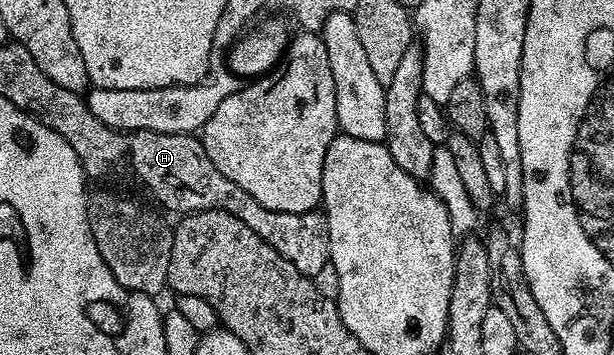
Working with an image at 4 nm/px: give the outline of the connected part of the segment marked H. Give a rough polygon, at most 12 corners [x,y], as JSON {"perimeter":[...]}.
{"perimeter":[[128,134],[138,179],[177,215],[227,211],[308,277],[324,212],[271,211],[196,136]]}

